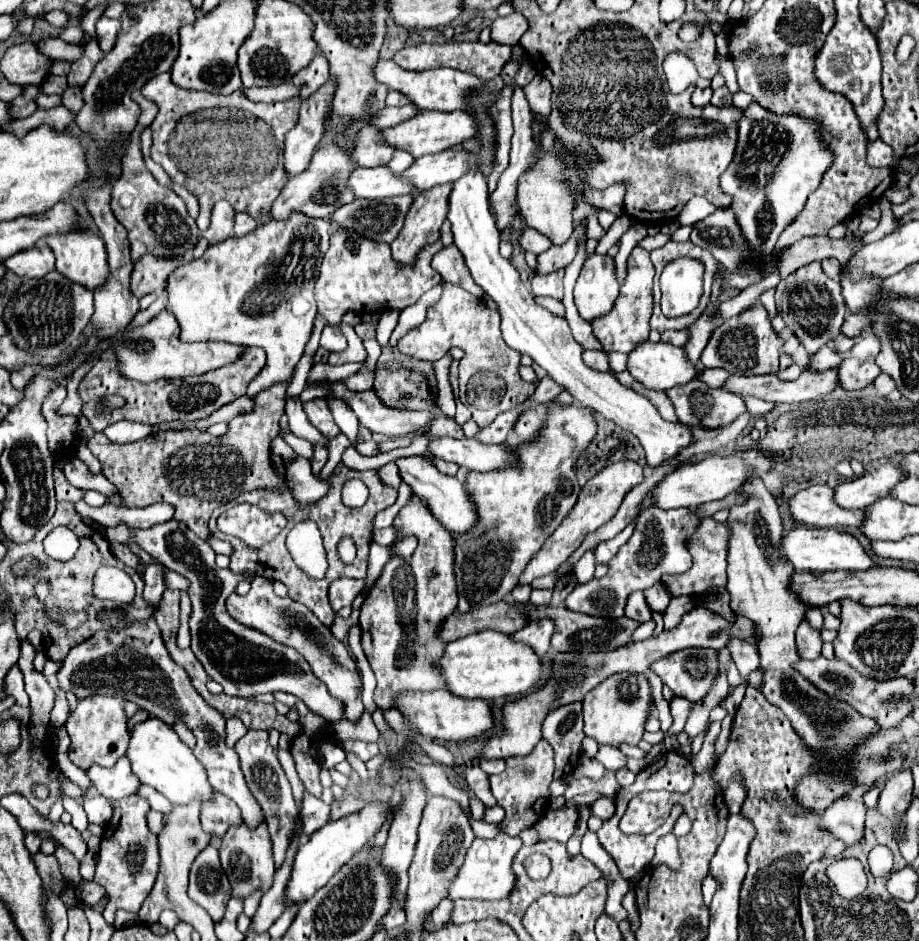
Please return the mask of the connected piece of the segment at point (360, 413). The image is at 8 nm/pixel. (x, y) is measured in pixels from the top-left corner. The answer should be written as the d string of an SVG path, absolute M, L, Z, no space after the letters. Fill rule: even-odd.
M322 382L328 390L334 390L338 398L344 398L346 404L356 412L362 426L370 428L372 432L380 432L386 436L404 436L418 430L424 430L434 418L430 412L418 410L400 410L390 408L380 402L374 390L366 392L350 392L340 386L340 382Z

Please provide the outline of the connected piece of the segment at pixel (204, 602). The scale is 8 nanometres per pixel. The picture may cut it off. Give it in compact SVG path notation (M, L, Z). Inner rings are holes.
M168 520L164 524L156 524L142 532L126 532L126 528L108 528L106 538L110 542L126 542L130 536L138 542L142 550L152 554L160 564L168 570L178 572L180 576L190 580L190 588L186 590L192 602L192 614L188 620L190 636L192 636L192 652L202 662L206 674L224 686L228 696L252 698L264 692L288 692L300 698L314 714L326 718L328 722L342 718L342 706L328 694L328 688L310 672L310 666L294 648L286 648L266 634L240 624L226 612L225 601L230 592L234 592L240 580L252 580L250 576L238 576L228 568L218 568L214 562L214 550L198 538L190 528L180 520Z

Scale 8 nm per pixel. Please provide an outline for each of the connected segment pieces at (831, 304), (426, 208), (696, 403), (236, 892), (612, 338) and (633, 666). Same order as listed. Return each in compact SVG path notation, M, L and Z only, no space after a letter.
M820 262L806 264L780 282L776 286L776 306L778 314L786 322L786 328L798 336L808 354L814 354L818 348L838 336L838 328L846 318L846 304L840 294L840 284L822 274Z
M440 184L440 186L434 186L422 194L416 194L408 214L406 214L406 222L398 234L398 238L390 244L392 248L392 258L398 262L398 264L414 264L420 250L426 248L428 244L436 242L436 238L440 236L440 226L442 222L446 220L446 214L448 214L448 196L452 192L452 184Z
M698 378L690 380L688 384L666 390L666 396L670 398L670 402L674 406L678 420L682 424L688 424L694 428L720 428L720 426L734 422L742 412L746 412L744 400L740 396L734 396L732 392L726 392L722 388L708 388Z
M246 824L230 826L226 834L222 836L220 846L220 862L222 868L232 884L232 896L250 896L254 890L268 892L272 880L274 880L274 860L272 860L272 842L266 824L258 824L256 828L250 828Z
M634 248L628 256L628 276L620 288L620 296L616 298L614 308L592 324L594 336L600 340L604 350L616 350L628 354L634 344L648 338L650 332L650 316L652 316L652 278L654 278L654 264L650 260L650 252L644 248Z
M698 604L682 616L682 622L676 628L672 628L670 632L662 632L658 638L648 638L642 642L626 644L626 646L620 646L612 652L588 652L588 654L558 652L558 654L554 654L552 656L552 672L550 672L548 680L542 684L542 688L536 690L536 694L528 694L520 700L504 704L504 708L502 708L502 728L504 730L500 730L498 734L492 734L488 738L480 758L490 760L490 758L510 758L510 756L530 754L534 750L534 746L538 744L538 740L542 738L540 728L542 728L542 722L548 712L552 712L564 704L580 702L592 688L596 688L600 682L604 682L612 674L618 674L618 672L642 674L656 660L662 660L664 656L684 650L684 648L720 650L730 642L730 638L754 640L756 638L754 622L746 620L746 616L738 616L738 614L734 614L734 618L736 618L734 624L728 624L728 620L722 614Z

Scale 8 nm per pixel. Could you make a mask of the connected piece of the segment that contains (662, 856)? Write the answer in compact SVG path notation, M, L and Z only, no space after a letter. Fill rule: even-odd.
M672 832L662 836L662 840L658 840L652 864L668 864L670 868L678 868L678 864L680 864L678 862L678 848L676 848L676 836Z

